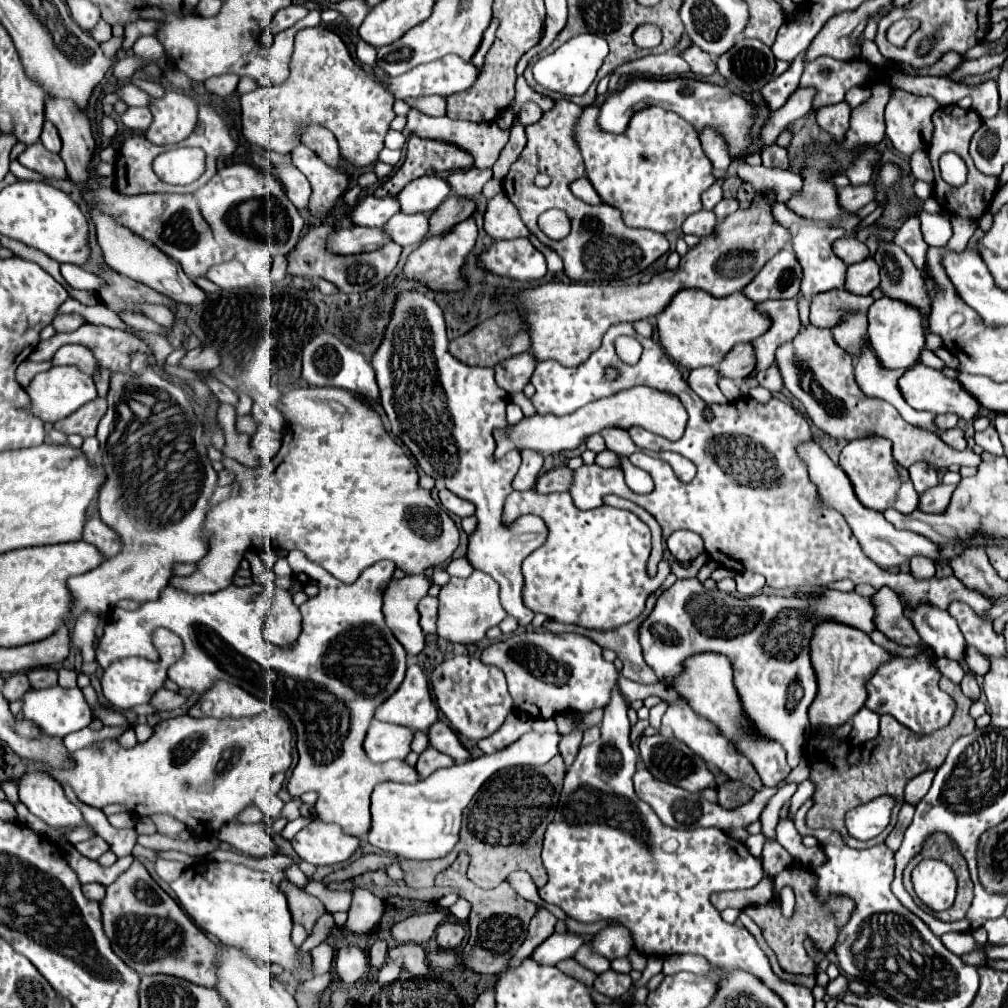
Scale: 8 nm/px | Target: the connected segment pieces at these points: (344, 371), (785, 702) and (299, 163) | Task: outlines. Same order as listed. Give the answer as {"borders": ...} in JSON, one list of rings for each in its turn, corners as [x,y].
{"borders":[[[[323,332],[315,336],[303,350],[303,380],[311,386],[337,386],[345,388],[369,402],[379,398],[379,386],[375,382],[373,366],[353,348],[345,346],[335,336]]],[[[697,578],[677,580],[665,590],[651,616],[641,624],[639,640],[643,656],[655,676],[673,688],[675,676],[683,672],[687,656],[717,652],[733,664],[733,684],[743,712],[765,740],[779,742],[787,752],[789,766],[805,756],[805,742],[811,726],[807,710],[817,694],[817,676],[811,666],[809,642],[821,622],[837,622],[863,632],[875,630],[873,604],[857,592],[823,590],[805,598],[733,598],[721,590],[705,590]]],[[[299,144],[291,152],[291,158],[293,158],[293,164],[307,176],[313,188],[309,210],[317,218],[323,218],[335,206],[335,202],[345,194],[349,184],[347,174],[341,172],[339,168],[329,168],[323,160],[315,156],[313,150],[309,150],[303,144]]]]}

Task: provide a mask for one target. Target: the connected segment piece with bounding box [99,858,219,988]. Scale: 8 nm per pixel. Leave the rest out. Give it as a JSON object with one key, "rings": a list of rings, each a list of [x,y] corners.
{"rings":[[[135,858],[131,868],[121,872],[113,884],[107,886],[107,896],[99,902],[101,904],[101,920],[103,920],[103,930],[107,938],[111,940],[113,952],[129,966],[133,968],[139,976],[153,976],[153,974],[167,974],[167,976],[177,976],[183,980],[189,980],[193,984],[209,986],[217,982],[215,978],[215,960],[219,956],[217,944],[213,944],[191,920],[189,916],[177,906],[177,902],[149,876],[145,866]]]}

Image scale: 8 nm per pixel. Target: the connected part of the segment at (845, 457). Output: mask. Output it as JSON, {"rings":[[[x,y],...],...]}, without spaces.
{"rings":[[[873,434],[873,436],[851,440],[841,452],[839,466],[849,476],[855,496],[859,498],[859,502],[865,508],[871,508],[877,512],[895,508],[903,514],[909,514],[919,506],[919,494],[915,492],[915,488],[909,480],[909,472],[895,462],[895,458],[891,454],[891,442],[887,438]]]}

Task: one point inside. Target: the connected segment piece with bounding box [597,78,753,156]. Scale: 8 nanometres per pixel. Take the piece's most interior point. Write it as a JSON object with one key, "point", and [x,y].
{"point":[703,104]}

